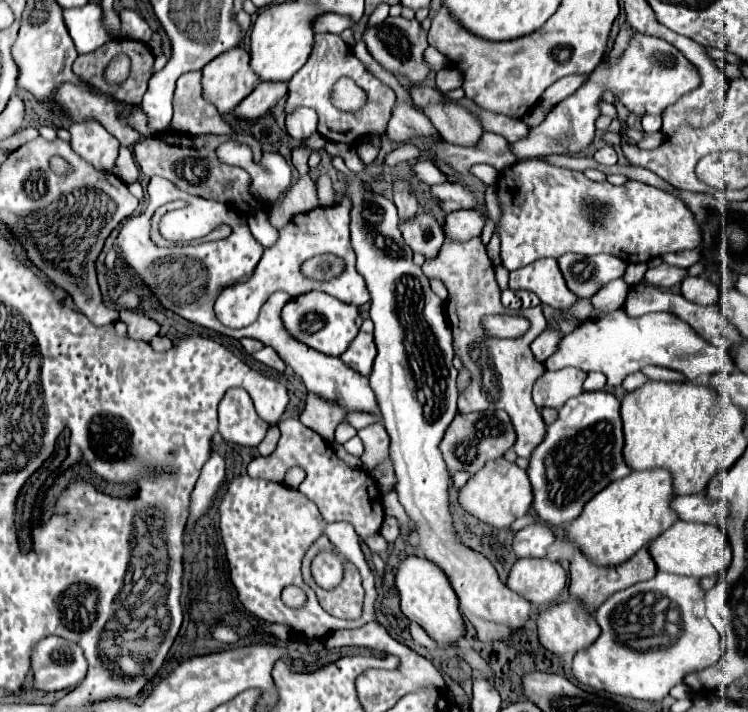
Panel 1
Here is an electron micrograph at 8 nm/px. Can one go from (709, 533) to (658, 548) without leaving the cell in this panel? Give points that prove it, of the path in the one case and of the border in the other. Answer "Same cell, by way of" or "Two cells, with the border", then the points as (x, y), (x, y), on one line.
Same cell, by way of (670, 550)

